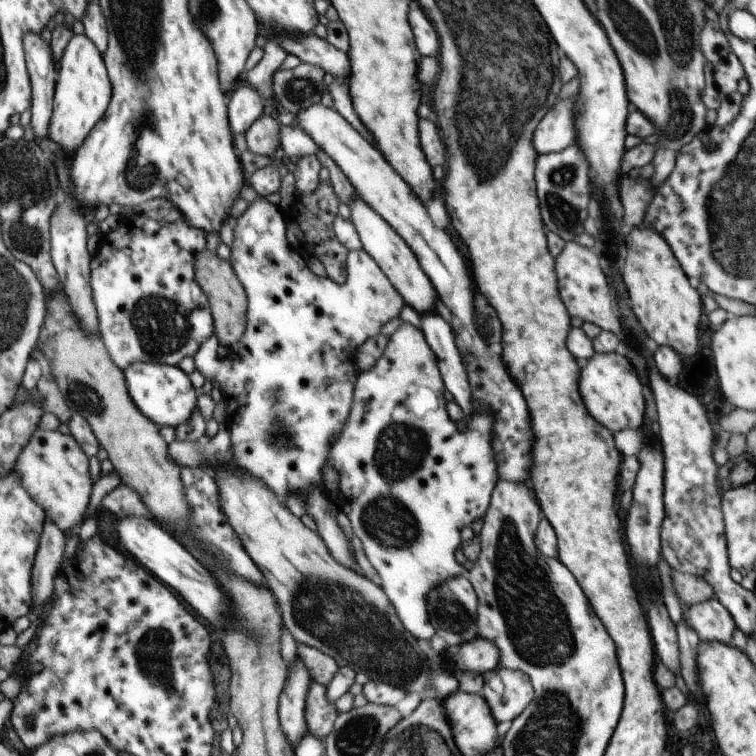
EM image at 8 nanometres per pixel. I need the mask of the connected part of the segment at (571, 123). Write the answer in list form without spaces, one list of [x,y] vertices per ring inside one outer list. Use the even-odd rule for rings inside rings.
[[[563,98],[558,100],[553,108],[549,109],[547,115],[540,119],[537,130],[533,132],[533,144],[535,145],[538,154],[544,155],[547,153],[556,153],[563,151],[571,143],[577,140],[577,120],[574,117],[574,100],[571,98]]]

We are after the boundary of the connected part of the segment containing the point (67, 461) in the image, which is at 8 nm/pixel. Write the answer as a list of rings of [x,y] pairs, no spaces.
[[[39,428],[19,455],[14,468],[21,473],[25,488],[66,533],[78,529],[77,524],[83,523],[89,504],[92,504],[95,482],[89,474],[89,458],[73,435]]]

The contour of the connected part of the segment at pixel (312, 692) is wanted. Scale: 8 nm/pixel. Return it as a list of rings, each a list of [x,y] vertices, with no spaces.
[[[312,681],[306,699],[306,725],[308,734],[318,739],[325,739],[331,732],[335,717],[335,707],[325,696],[325,687]]]

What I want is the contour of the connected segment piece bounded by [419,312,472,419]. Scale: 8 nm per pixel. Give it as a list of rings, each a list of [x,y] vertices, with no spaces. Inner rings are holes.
[[[436,312],[421,315],[419,318],[420,331],[424,333],[427,343],[437,355],[445,390],[451,395],[452,401],[459,406],[465,417],[469,419],[472,414],[472,390],[462,365],[460,352],[455,346],[453,332]]]

